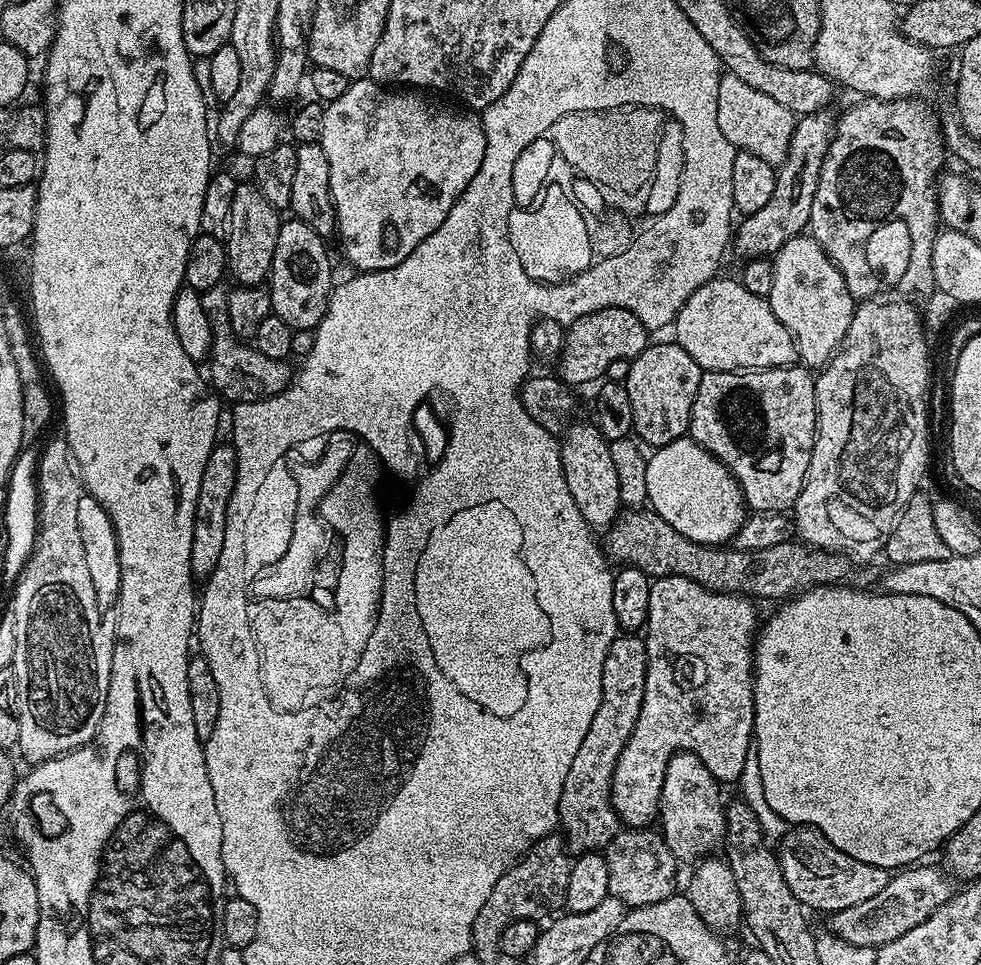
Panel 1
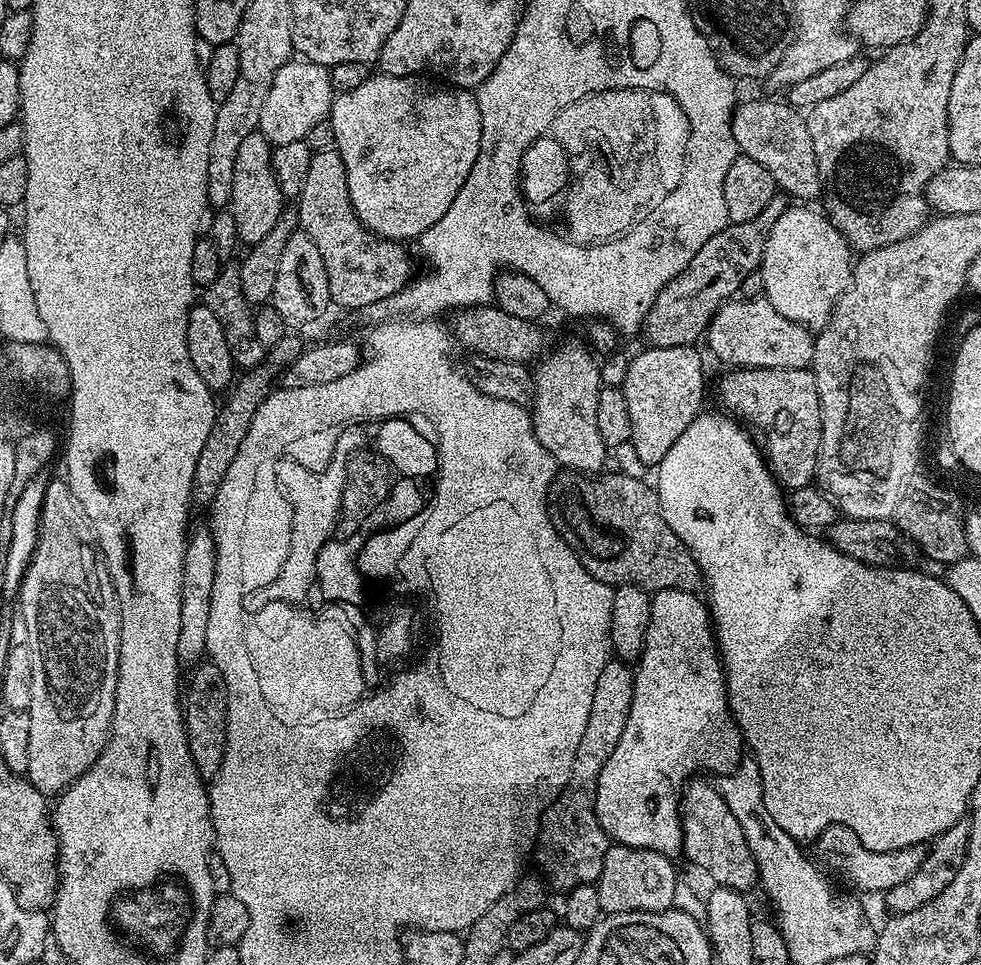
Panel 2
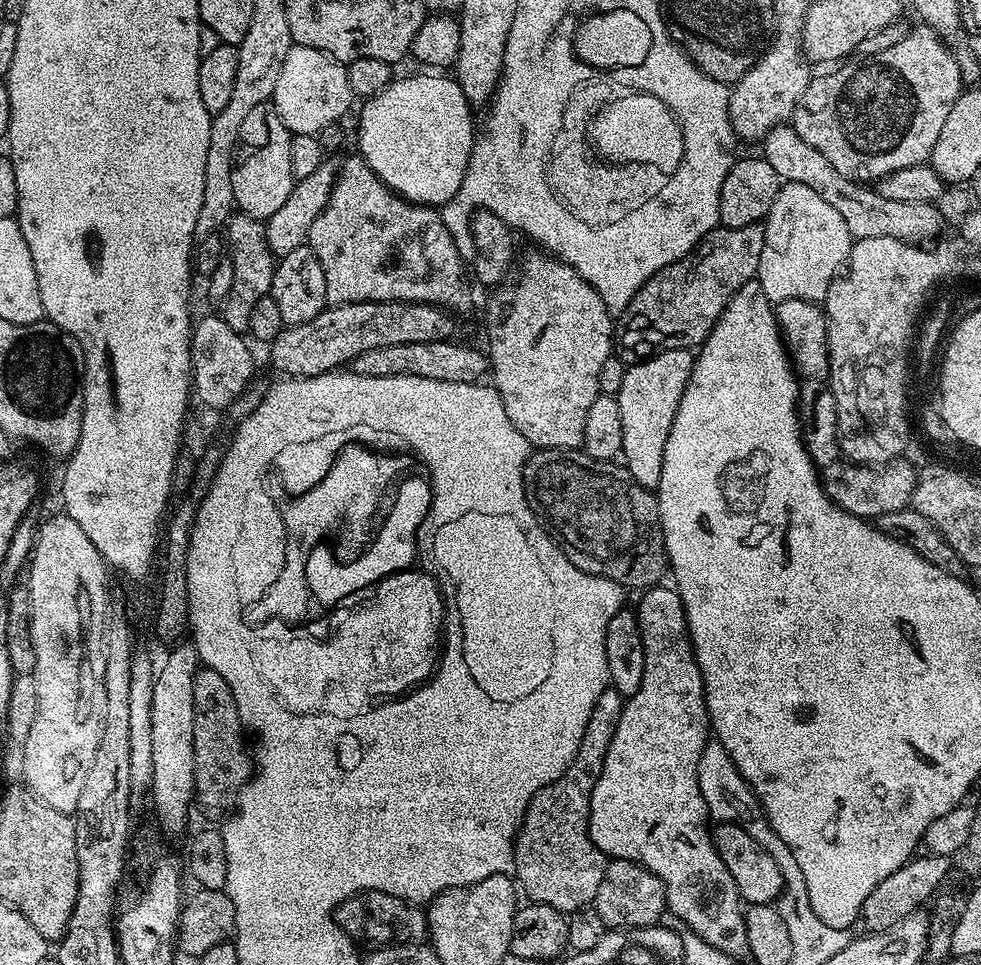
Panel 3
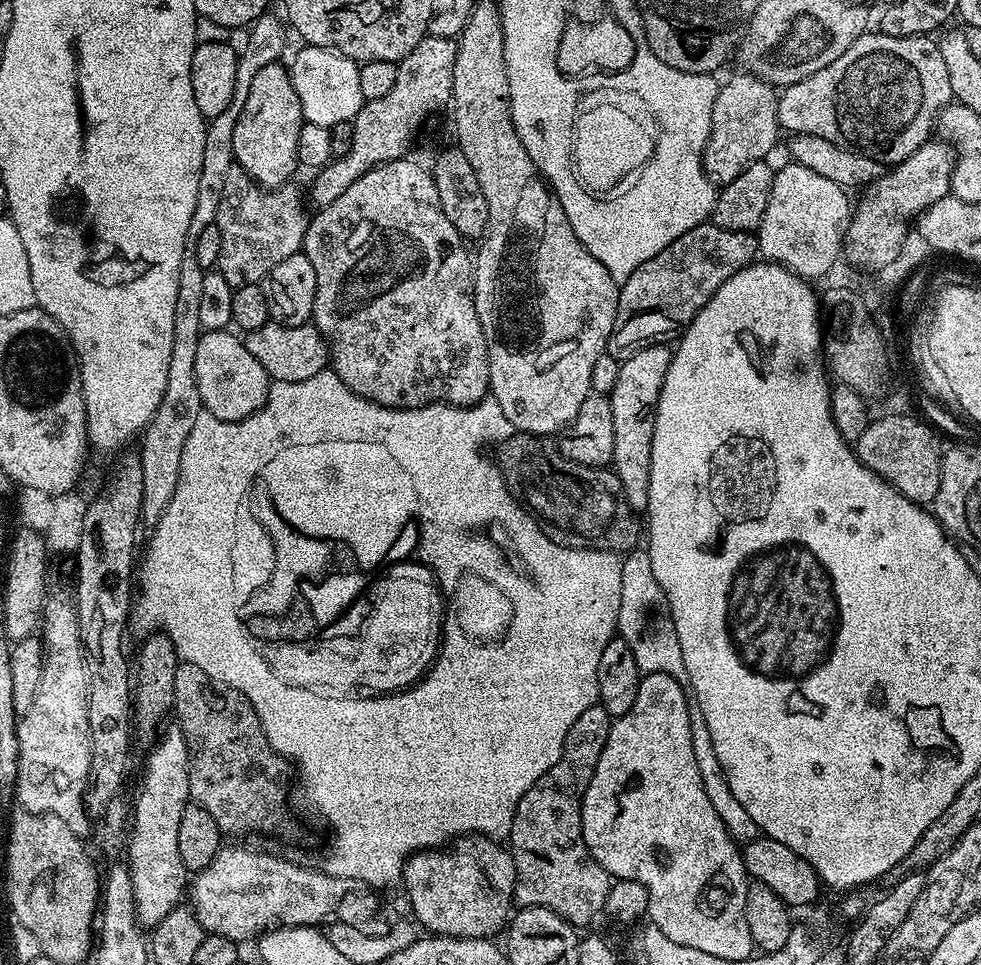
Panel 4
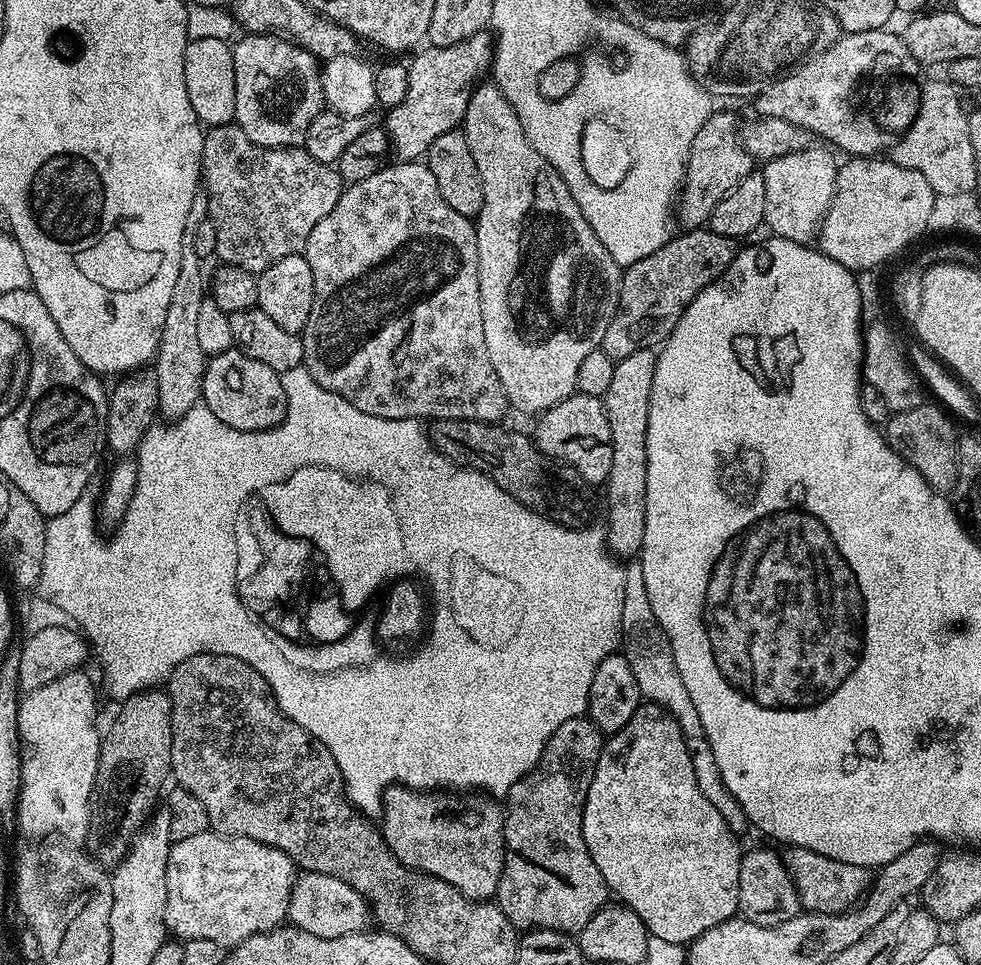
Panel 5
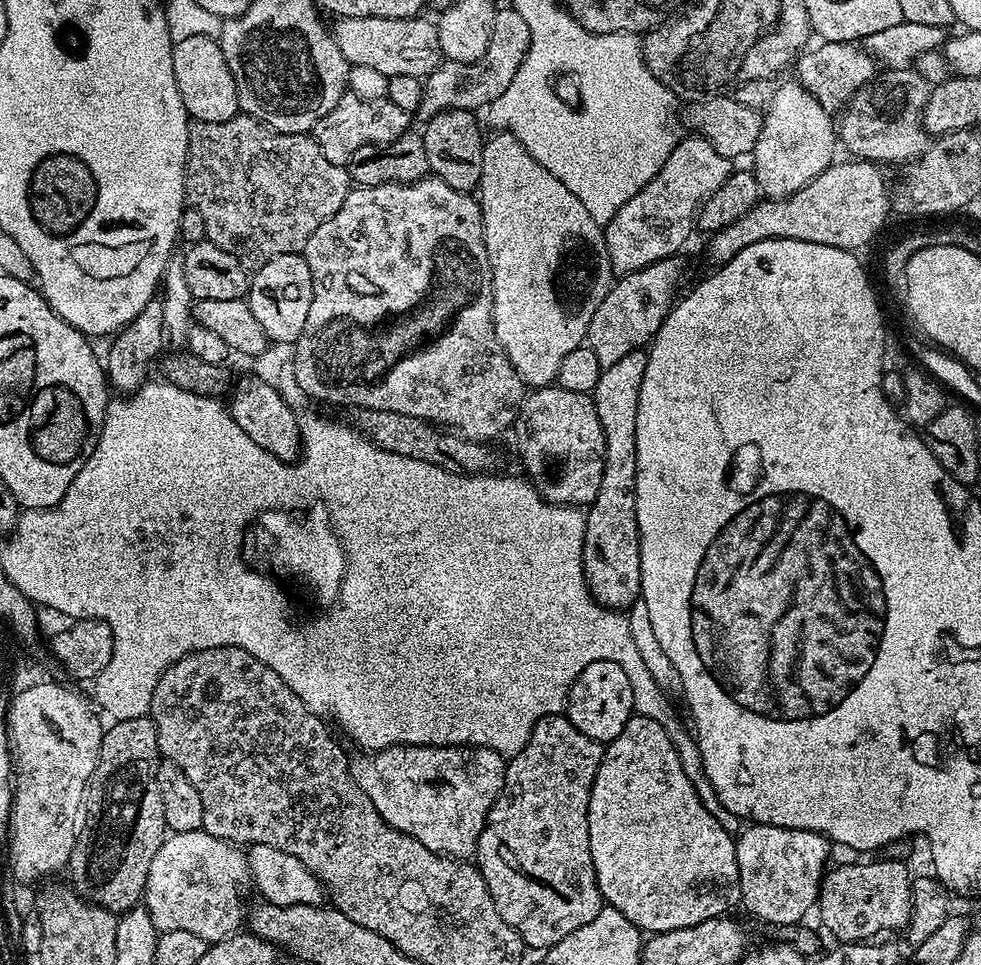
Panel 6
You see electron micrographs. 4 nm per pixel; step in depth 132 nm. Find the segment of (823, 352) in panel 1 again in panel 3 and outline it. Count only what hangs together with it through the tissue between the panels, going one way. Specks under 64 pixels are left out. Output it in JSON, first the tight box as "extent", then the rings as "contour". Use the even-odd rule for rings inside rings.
{"extent":[756,183,854,302],"contour":[[[781,183],[778,190],[778,198],[774,198],[774,206],[770,206],[764,225],[764,245],[762,246],[762,258],[758,262],[756,280],[764,291],[765,300],[779,302],[798,298],[799,300],[823,301],[828,293],[829,286],[837,276],[841,275],[842,269],[847,265],[848,255],[852,249],[854,238],[842,222],[842,214],[830,206],[810,186],[801,184]]]}

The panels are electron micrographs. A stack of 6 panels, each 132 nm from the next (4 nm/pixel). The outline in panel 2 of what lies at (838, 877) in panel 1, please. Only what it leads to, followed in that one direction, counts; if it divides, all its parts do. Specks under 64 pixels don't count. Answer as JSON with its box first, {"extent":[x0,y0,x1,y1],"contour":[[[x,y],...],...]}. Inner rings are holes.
{"extent":[814,824,929,894],"contour":[[[842,824],[826,826],[826,830],[816,835],[814,847],[816,847],[814,856],[821,869],[829,873],[841,872],[858,891],[877,892],[877,894],[888,892],[901,882],[906,882],[906,878],[913,876],[914,870],[922,866],[922,862],[929,854],[929,849],[923,844],[915,844],[902,850],[875,852],[862,846],[860,839],[853,832],[847,831]]]}

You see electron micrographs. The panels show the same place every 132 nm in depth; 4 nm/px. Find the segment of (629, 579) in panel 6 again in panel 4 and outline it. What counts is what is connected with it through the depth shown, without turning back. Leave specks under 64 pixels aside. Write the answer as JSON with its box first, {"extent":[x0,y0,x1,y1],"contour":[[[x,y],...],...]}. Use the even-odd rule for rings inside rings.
{"extent":[610,344,673,510],"contour":[[[651,344],[638,350],[621,363],[618,382],[610,397],[614,414],[614,450],[611,471],[622,482],[628,507],[644,510],[650,494],[650,450],[654,442],[654,418],[658,398],[662,394],[662,382],[666,382],[666,370],[670,370],[673,349],[667,344]]]}

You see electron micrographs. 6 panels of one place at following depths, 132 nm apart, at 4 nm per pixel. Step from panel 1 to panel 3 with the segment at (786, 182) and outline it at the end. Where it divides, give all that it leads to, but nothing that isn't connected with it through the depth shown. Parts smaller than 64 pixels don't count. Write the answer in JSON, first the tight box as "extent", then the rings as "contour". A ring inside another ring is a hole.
{"extent":[614,223,763,366],"contour":[[[763,223],[741,228],[717,226],[681,260],[658,270],[615,321],[614,348],[620,361],[627,366],[662,350],[699,349],[734,294],[756,280],[763,245]]]}

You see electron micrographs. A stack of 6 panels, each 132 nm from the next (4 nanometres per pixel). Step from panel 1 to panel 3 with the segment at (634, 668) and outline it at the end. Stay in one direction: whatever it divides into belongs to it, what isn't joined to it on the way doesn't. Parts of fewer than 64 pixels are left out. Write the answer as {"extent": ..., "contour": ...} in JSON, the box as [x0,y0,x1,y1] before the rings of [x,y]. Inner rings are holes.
{"extent":[514,686,625,914],"contour":[[[611,686],[605,688],[602,694],[598,694],[598,702],[594,702],[594,710],[591,711],[591,718],[585,728],[586,733],[571,766],[555,782],[544,784],[530,798],[524,820],[520,823],[520,831],[516,834],[514,876],[523,895],[525,892],[531,903],[545,904],[559,912],[571,914],[580,911],[581,908],[589,907],[596,899],[598,885],[602,883],[606,857],[598,850],[598,846],[594,846],[588,833],[590,798],[594,794],[598,774],[602,774],[602,762],[606,762],[606,750],[610,750],[618,718],[622,718],[624,702],[625,697]]]}

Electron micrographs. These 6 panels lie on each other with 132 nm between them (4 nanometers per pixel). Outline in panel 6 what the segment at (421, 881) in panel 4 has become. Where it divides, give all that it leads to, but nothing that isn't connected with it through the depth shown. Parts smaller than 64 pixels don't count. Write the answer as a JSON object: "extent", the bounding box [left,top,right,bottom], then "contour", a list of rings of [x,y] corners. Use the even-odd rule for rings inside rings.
{"extent":[350,744,506,861],"contour":[[[398,744],[394,748],[383,748],[380,752],[360,754],[357,760],[351,761],[350,771],[366,798],[374,802],[374,810],[382,814],[382,818],[391,828],[413,836],[415,840],[422,842],[422,846],[426,846],[426,850],[439,852],[454,860],[467,861],[475,857],[478,838],[484,825],[488,823],[488,815],[494,802],[504,788],[506,760],[489,748],[427,748]]]}

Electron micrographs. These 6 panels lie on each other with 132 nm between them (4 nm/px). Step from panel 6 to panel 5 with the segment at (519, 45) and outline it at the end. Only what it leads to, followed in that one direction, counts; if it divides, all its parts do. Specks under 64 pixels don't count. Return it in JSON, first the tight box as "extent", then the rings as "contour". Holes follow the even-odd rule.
{"extent":[384,30,494,162],"contour":[[[485,30],[457,44],[441,48],[428,46],[420,51],[411,57],[413,60],[408,64],[410,87],[406,89],[406,98],[402,98],[398,106],[387,109],[385,116],[388,117],[384,120],[391,151],[396,151],[395,159],[400,162],[416,162],[427,157],[438,134],[461,127],[474,85],[483,77],[480,75],[492,67],[494,36]]]}

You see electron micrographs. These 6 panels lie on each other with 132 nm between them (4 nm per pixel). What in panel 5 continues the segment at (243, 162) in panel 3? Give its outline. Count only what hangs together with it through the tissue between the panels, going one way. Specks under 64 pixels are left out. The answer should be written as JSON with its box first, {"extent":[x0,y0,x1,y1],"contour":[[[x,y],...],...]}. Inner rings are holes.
{"extent":[234,34,325,148],"contour":[[[248,34],[245,40],[235,41],[234,98],[236,99],[236,123],[250,143],[263,148],[295,148],[303,145],[304,132],[325,107],[322,68],[315,56],[293,44],[280,34]]]}

